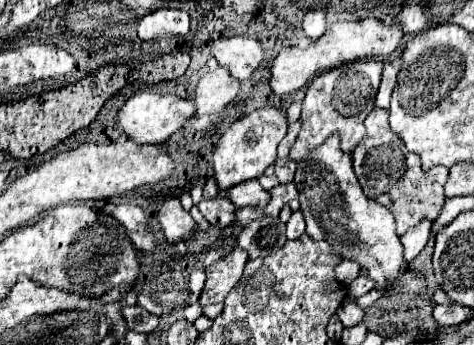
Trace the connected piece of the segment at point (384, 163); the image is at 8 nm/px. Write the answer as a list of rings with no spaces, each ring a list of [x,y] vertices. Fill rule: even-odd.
[[[375,107],[365,119],[365,129],[367,129],[365,137],[351,153],[355,175],[359,179],[361,189],[365,191],[365,195],[369,199],[375,199],[377,203],[383,203],[383,207],[387,207],[395,215],[399,237],[423,219],[435,221],[445,203],[443,187],[447,183],[449,169],[433,167],[427,173],[421,171],[419,155],[409,151],[403,145],[403,139],[391,131],[389,111],[385,111],[385,109]]]

